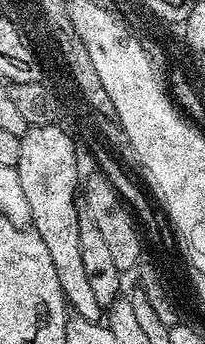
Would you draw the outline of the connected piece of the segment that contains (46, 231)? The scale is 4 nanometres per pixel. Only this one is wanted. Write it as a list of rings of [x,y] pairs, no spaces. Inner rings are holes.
[[[60,125],[52,126],[31,126],[23,137],[21,137],[21,147],[19,148],[19,164],[17,175],[19,184],[23,184],[23,192],[27,195],[27,204],[31,207],[31,216],[33,221],[31,229],[36,232],[47,244],[47,253],[55,263],[55,272],[59,276],[59,288],[63,288],[68,309],[74,315],[92,322],[101,322],[103,318],[103,308],[99,304],[98,298],[94,295],[91,284],[87,280],[85,269],[83,269],[83,256],[79,249],[79,228],[81,227],[82,215],[77,215],[77,206],[79,210],[79,178],[77,182],[77,148],[78,143],[74,135],[69,134]]]

